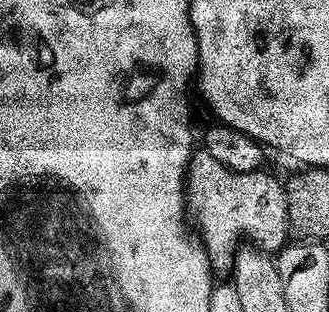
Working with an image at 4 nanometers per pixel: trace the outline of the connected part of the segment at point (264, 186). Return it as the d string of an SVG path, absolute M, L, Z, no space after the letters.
M199 150L192 155L191 164L187 167L187 179L185 181L185 191L187 194L187 212L193 221L194 231L197 233L198 239L201 241L203 248L207 252L212 269L216 273L230 273L235 262L235 250L240 247L242 236L248 236L252 245L258 246L268 254L278 253L279 249L284 247L289 240L289 210L287 209L287 190L282 179L278 180L275 176L270 176L267 170L258 172L238 172L237 170L229 170L225 166L221 166L221 162L217 162L217 158L213 158L213 154L209 154L206 150Z

